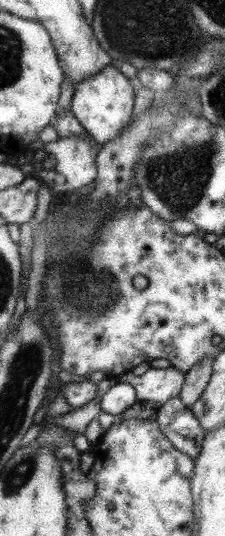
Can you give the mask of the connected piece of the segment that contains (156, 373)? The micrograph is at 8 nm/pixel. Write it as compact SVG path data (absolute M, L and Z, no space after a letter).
M170 366L169 368L150 367L144 374L136 376L131 371L120 374L118 381L132 385L141 401L154 401L164 405L172 398L179 397L186 383L186 373Z

